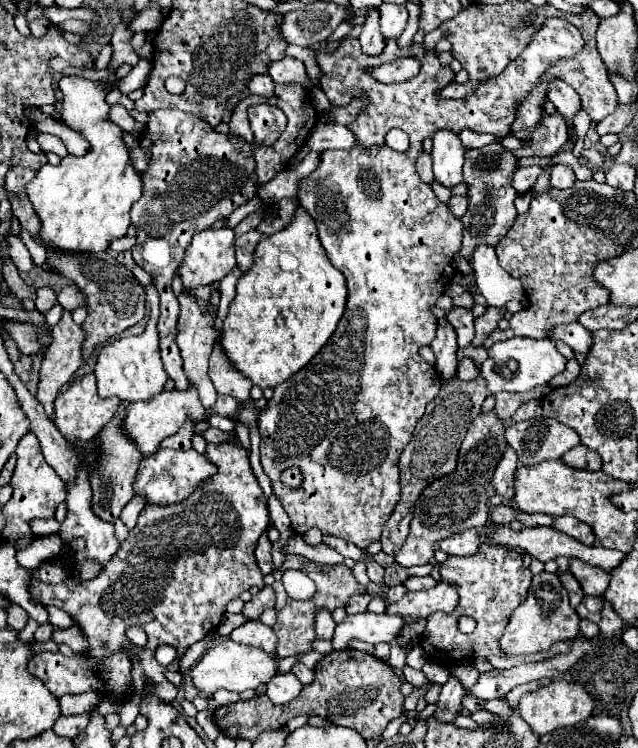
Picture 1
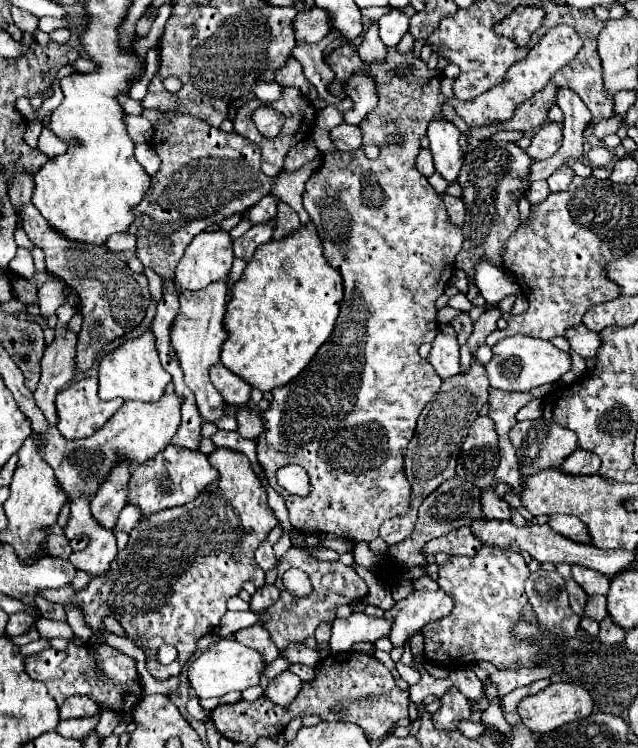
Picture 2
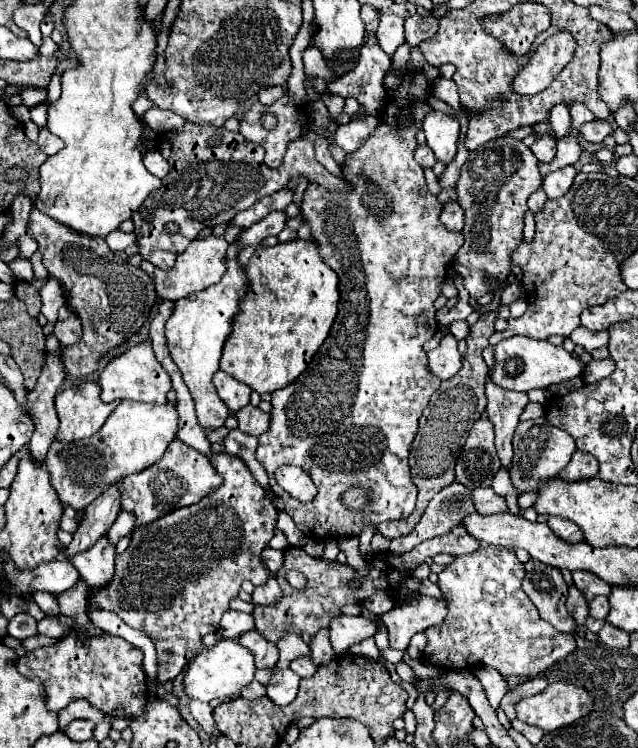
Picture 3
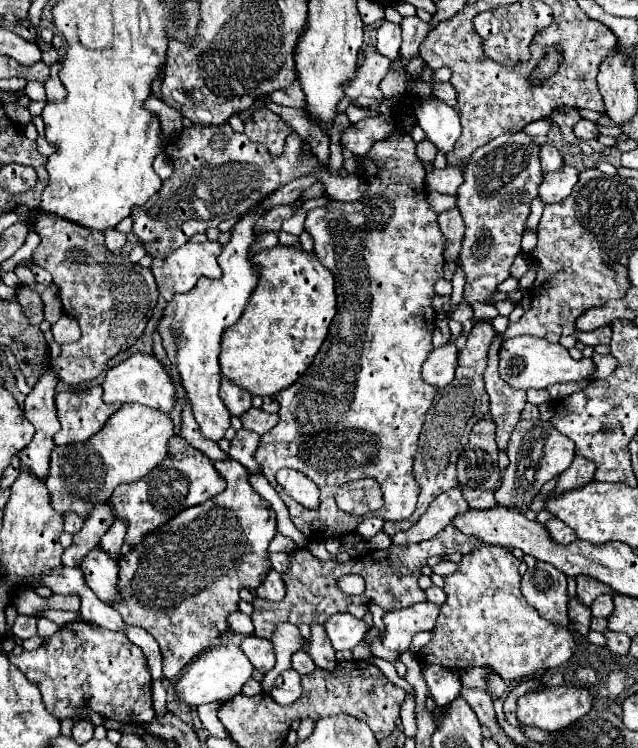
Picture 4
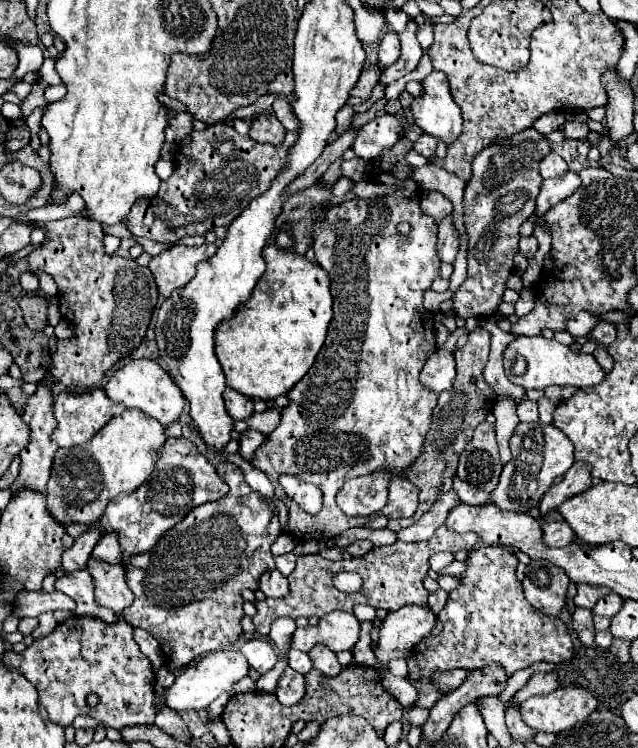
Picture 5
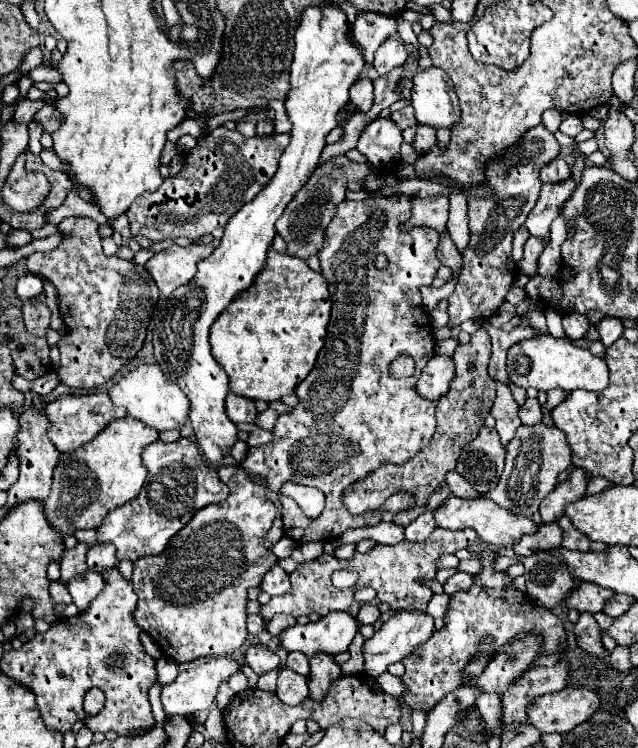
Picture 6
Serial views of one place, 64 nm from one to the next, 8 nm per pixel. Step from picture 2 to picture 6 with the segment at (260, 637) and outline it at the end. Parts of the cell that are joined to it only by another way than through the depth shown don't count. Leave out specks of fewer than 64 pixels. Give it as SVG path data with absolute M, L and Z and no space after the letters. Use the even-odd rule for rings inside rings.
M252 646L252 648L248 648L248 652L246 652L246 664L248 664L258 676L262 676L262 674L266 674L266 672L276 670L276 668L280 666L280 658L278 658L272 650L268 650L268 648L264 648L264 646Z

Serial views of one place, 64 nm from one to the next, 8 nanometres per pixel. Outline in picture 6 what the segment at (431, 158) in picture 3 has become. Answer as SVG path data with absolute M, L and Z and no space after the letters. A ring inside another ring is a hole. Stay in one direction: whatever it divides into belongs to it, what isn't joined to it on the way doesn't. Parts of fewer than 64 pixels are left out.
M418 124L416 128L418 130L416 130L416 138L414 138L412 146L418 154L424 154L424 152L428 152L428 148L432 148L436 144L436 132L426 124Z

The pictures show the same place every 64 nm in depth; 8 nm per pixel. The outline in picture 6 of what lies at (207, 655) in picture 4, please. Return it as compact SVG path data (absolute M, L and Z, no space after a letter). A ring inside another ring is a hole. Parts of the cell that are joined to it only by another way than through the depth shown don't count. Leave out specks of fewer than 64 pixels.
M210 658L210 662L206 662L202 666L180 668L178 678L174 682L162 686L160 698L162 698L162 706L164 706L166 716L192 716L194 712L210 708L210 704L216 698L220 682L228 682L230 674L234 674L236 670L238 670L238 666L232 658Z

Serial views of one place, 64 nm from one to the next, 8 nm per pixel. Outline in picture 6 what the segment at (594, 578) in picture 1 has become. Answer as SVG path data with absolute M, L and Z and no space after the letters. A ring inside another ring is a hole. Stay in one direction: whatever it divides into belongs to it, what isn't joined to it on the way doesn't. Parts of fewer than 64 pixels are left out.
M592 582L580 584L572 594L566 598L566 604L570 610L578 612L588 612L588 614L598 614L604 610L604 604L614 596L612 590L602 588Z

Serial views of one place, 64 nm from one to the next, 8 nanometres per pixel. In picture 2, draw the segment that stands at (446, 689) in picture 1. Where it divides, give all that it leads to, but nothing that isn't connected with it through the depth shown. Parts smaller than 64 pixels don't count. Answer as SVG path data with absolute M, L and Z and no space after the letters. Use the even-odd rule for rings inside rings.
M452 688L440 698L440 708L434 714L434 726L438 730L454 732L458 730L458 724L462 720L470 720L470 716L472 716L472 710L470 710L468 698L462 696L456 688Z

